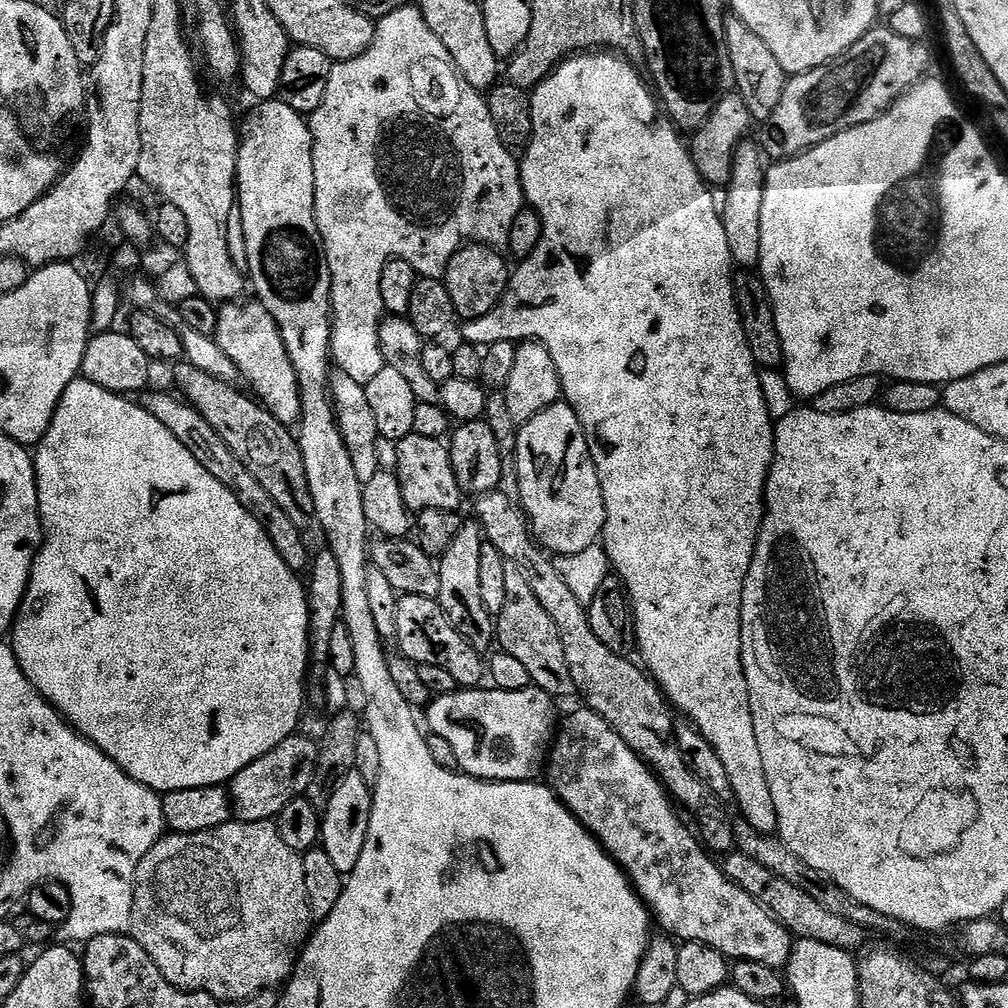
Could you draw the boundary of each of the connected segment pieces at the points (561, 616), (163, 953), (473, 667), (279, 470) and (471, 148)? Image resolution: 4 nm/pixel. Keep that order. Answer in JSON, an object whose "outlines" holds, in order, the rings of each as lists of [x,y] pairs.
{"outlines":[[[[499,490],[475,497],[474,503],[475,519],[485,541],[493,544],[505,560],[514,562],[514,566],[526,574],[530,590],[534,590],[538,602],[542,602],[546,614],[554,618],[554,626],[558,626],[558,634],[562,638],[562,650],[566,650],[566,666],[570,666],[579,699],[584,699],[581,701],[587,707],[614,726],[626,746],[638,753],[659,776],[661,784],[681,809],[689,808],[693,814],[705,811],[707,804],[704,803],[710,800],[708,787],[696,777],[693,768],[686,766],[682,750],[678,750],[674,712],[664,699],[663,692],[639,663],[631,664],[633,661],[629,657],[614,654],[614,650],[607,648],[598,639],[598,634],[594,634],[587,607],[574,598],[562,574],[558,574],[555,559],[534,539],[523,503]]],[[[267,820],[249,824],[229,822],[214,830],[206,830],[198,834],[165,835],[152,847],[150,854],[146,854],[146,858],[142,858],[136,871],[130,935],[140,943],[142,950],[146,950],[146,954],[150,954],[154,966],[158,966],[158,970],[162,970],[162,974],[176,988],[183,988],[190,992],[205,992],[218,1002],[249,1000],[251,996],[257,996],[259,992],[275,989],[277,986],[283,985],[292,975],[292,970],[295,968],[297,960],[300,959],[300,953],[307,944],[308,937],[314,931],[310,902],[306,894],[306,870],[302,870],[303,861],[301,853],[290,850],[290,846],[286,846],[286,842],[282,842],[282,834],[278,834],[275,823]]],[[[400,596],[398,602],[398,630],[395,641],[400,644],[398,648],[399,655],[412,661],[419,666],[429,664],[430,666],[442,666],[456,679],[457,685],[461,689],[479,688],[486,680],[486,660],[481,653],[476,651],[476,647],[470,643],[464,635],[460,633],[459,628],[454,627],[450,618],[442,610],[439,599],[431,596]]],[[[187,362],[177,363],[175,368],[176,384],[181,388],[179,391],[198,409],[202,418],[206,418],[206,422],[218,430],[222,442],[226,442],[226,446],[238,454],[246,470],[258,478],[258,483],[268,491],[270,498],[274,498],[274,502],[278,502],[290,522],[302,530],[308,530],[311,524],[315,525],[314,498],[306,478],[300,441],[293,433],[292,436],[288,433],[291,432],[289,425],[278,422],[278,418],[269,414],[268,409],[247,391],[239,392],[235,383],[214,378],[214,374],[206,374],[206,370],[198,370],[198,366]]],[[[405,6],[394,9],[390,14],[379,17],[375,21],[376,33],[374,42],[358,58],[350,58],[333,63],[330,82],[326,86],[326,98],[322,98],[322,106],[311,113],[312,157],[316,171],[316,221],[318,230],[324,239],[326,258],[330,266],[332,279],[332,358],[335,365],[347,376],[354,378],[359,384],[369,384],[378,374],[378,370],[386,367],[380,349],[380,322],[386,313],[382,302],[382,270],[391,260],[405,260],[414,266],[417,277],[440,278],[448,269],[450,258],[459,248],[469,242],[487,244],[489,246],[507,245],[510,228],[514,226],[514,218],[526,206],[524,187],[520,181],[520,165],[513,149],[506,147],[502,138],[498,138],[498,126],[494,126],[494,118],[490,118],[488,101],[454,66],[454,58],[450,58],[450,50],[442,46],[442,38],[430,30],[422,18],[419,7]]]]}

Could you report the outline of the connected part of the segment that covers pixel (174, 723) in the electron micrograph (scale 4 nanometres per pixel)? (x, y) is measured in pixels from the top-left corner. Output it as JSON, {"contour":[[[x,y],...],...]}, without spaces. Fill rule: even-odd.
{"contour":[[[83,378],[72,380],[70,386],[66,386],[66,394],[62,394],[47,434],[40,439],[39,445],[35,449],[34,463],[36,465],[36,489],[40,503],[42,543],[39,552],[36,553],[36,560],[32,563],[28,589],[24,592],[20,609],[16,611],[16,623],[12,626],[10,643],[18,658],[18,666],[22,666],[22,674],[26,674],[26,678],[30,678],[30,682],[42,694],[42,698],[53,704],[60,711],[61,716],[80,735],[86,737],[94,746],[98,746],[98,750],[102,750],[102,754],[110,757],[126,775],[134,778],[134,782],[142,782],[142,786],[161,794],[174,790],[194,790],[215,784],[224,786],[231,782],[239,772],[246,770],[246,766],[250,766],[250,762],[258,762],[258,758],[262,758],[262,754],[270,754],[270,750],[274,750],[274,746],[278,746],[278,742],[282,742],[299,729],[296,727],[300,724],[300,715],[303,714],[304,708],[306,709],[306,681],[310,676],[306,584],[297,573],[290,570],[290,566],[286,566],[286,562],[282,562],[282,554],[278,554],[278,550],[274,550],[274,542],[270,542],[266,530],[262,530],[262,526],[248,513],[246,506],[242,506],[242,502],[238,502],[238,498],[234,498],[234,494],[230,494],[230,490],[226,486],[222,486],[222,482],[218,482],[218,478],[214,478],[214,474],[210,474],[210,470],[206,470],[206,466],[202,466],[202,462],[198,462],[198,458],[194,458],[194,454],[190,454],[190,450],[186,450],[186,446],[182,446],[182,442],[178,442],[178,438],[174,438],[174,434],[170,434],[170,430],[166,430],[166,426],[162,426],[162,422],[158,422],[158,418],[151,416],[139,403],[131,404],[128,400],[131,399],[125,398],[118,392],[102,390],[102,386],[94,386],[94,382],[89,380]]]}

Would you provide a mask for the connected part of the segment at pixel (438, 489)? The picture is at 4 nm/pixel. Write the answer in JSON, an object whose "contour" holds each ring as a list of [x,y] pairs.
{"contour":[[[411,432],[406,438],[396,441],[396,444],[398,466],[395,473],[400,480],[408,511],[413,514],[419,514],[426,510],[460,512],[462,489],[454,474],[449,445],[441,438],[426,438],[417,432]]]}

